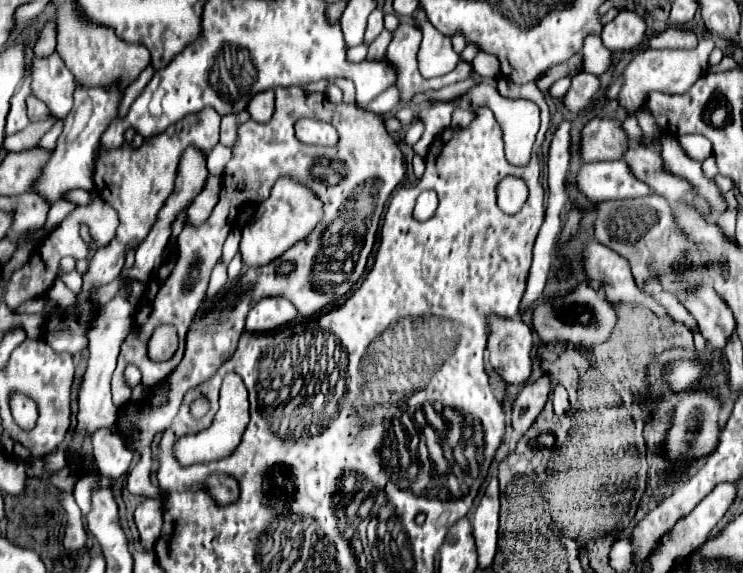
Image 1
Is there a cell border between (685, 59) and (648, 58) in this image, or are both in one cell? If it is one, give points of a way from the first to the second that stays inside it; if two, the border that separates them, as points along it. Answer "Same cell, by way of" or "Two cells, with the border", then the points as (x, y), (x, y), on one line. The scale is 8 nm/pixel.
Same cell, by way of (666, 59)

